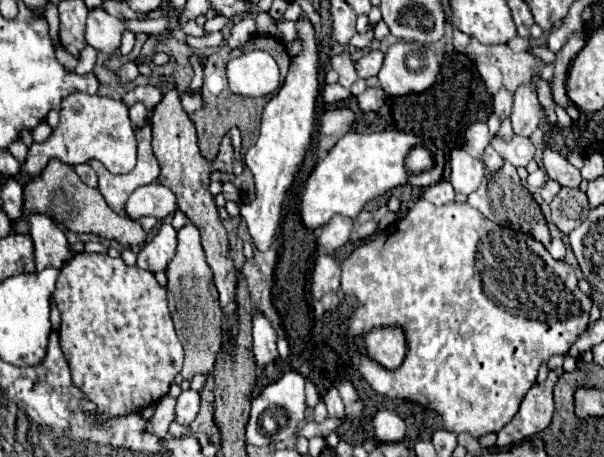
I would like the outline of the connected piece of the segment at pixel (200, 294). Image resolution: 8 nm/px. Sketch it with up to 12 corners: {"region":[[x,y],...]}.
{"region":[[193,224],[179,230],[167,300],[181,374],[213,372],[223,312]]}

